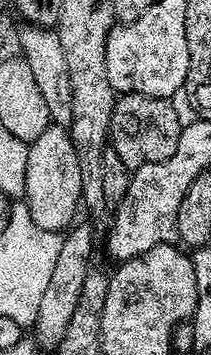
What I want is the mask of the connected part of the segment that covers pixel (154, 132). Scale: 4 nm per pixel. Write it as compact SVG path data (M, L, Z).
M123 94L117 102L124 110L117 112L122 120L118 124L110 124L109 145L116 152L116 156L124 160L131 172L144 164L168 160L168 156L176 152L176 144L180 144L184 122L178 117L178 107L170 98L153 98L147 94Z

